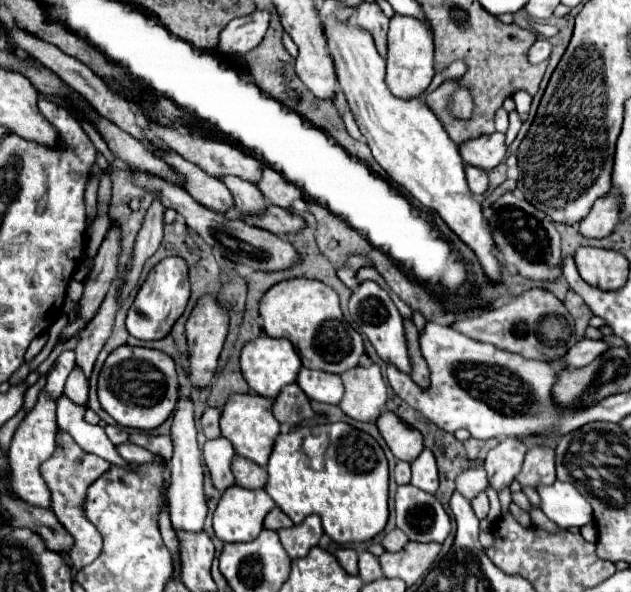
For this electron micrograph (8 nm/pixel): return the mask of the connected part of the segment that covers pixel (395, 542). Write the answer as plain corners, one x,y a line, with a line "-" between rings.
394,528
392,532
388,532
388,534
382,538
382,546
384,546
384,550
388,550
388,552
396,552
396,550
404,548
406,542
408,542
408,538
406,538
404,532
400,532
398,528

